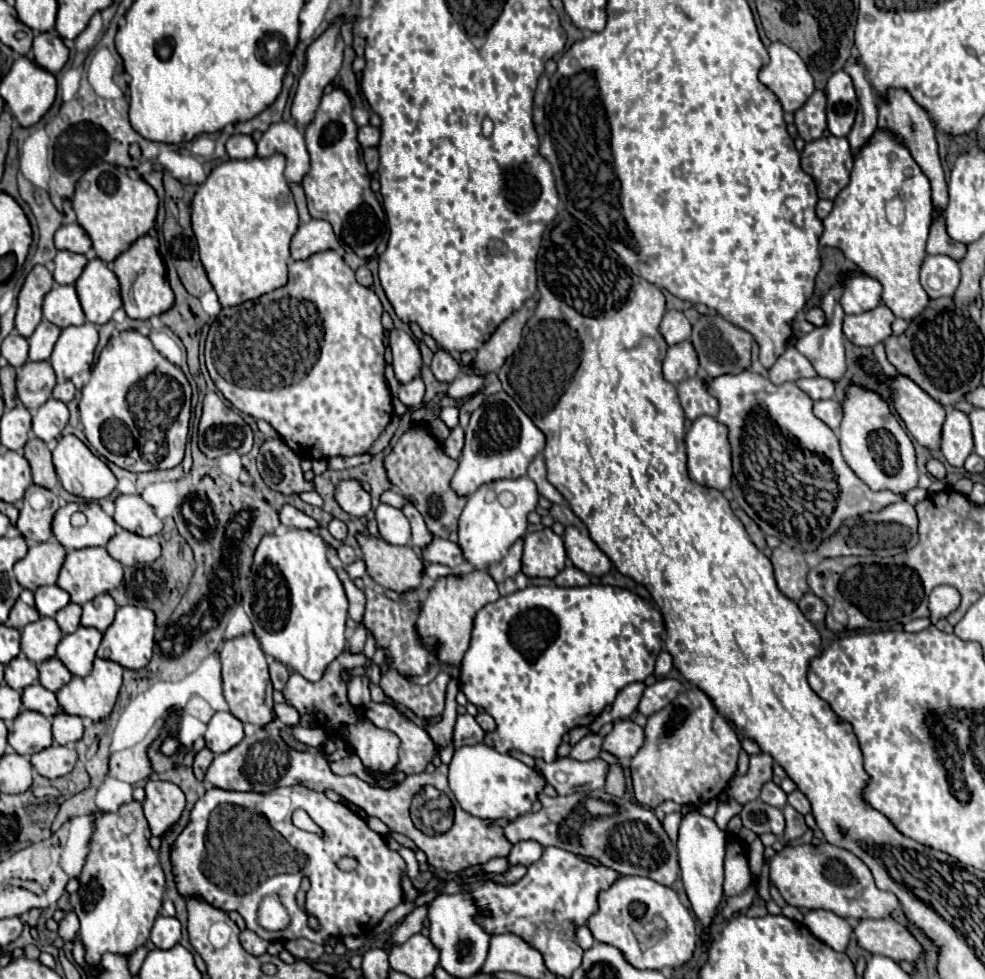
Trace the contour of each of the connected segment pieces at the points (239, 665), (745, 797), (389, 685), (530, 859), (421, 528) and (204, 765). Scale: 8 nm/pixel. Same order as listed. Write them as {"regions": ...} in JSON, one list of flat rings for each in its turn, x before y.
{"regions":[[[244,634,240,638,226,640,220,650,222,660,222,686,224,698,230,706,230,712,242,720,256,726,264,726,274,720,273,685,270,680,266,656,260,648,260,642,254,634]],[[768,754,750,756,750,768,744,776,734,776,728,784,728,796,736,802,746,804,760,796,760,790,766,782,772,780,772,758]],[[388,664,388,672,382,674,380,686,390,698,410,708,416,716,428,718,428,716,438,716,444,712,444,690,448,682,450,682,450,676,440,672,430,684,418,686,408,682,398,670,390,668]],[[526,840,526,842,518,842,512,846,512,852,508,854,508,860,510,860,510,866,530,866,534,864,536,860,540,860,542,856,542,846,534,840]],[[406,502,406,504,402,506,402,512,404,512,404,516,410,520,410,526,412,526,412,544,414,544,416,548,424,548,426,544,430,544,432,534,428,532,428,528,426,528,426,524,424,524,424,520,422,520,422,514,414,508,414,504]],[[202,748,200,752,196,752,194,762,192,762,192,770,194,770,194,776,196,776,198,780,204,778,204,772,208,770,208,766,210,766,212,760,214,760,214,754,212,754,208,748]]]}

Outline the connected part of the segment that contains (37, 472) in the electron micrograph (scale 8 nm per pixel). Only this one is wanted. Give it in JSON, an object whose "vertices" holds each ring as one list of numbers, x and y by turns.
{"vertices":[[30,436,30,440,24,446,24,456,30,462,34,484,38,484,42,488,48,488,48,490,58,486,58,476,56,476,54,466,52,466,50,450,40,438]]}

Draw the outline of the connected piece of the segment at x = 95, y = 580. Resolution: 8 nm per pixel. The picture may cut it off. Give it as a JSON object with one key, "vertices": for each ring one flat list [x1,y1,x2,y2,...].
{"vertices":[[100,546,98,548,80,548,80,550,72,550,66,554,66,560,62,564,62,570,60,570,56,584,70,594,72,602,82,606,88,600,92,600,94,596,118,588,122,582,122,576,124,576,122,564,118,560,114,560,106,552,106,548,100,548]]}

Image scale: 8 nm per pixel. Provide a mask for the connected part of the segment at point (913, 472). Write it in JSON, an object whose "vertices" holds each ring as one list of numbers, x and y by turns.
{"vertices":[[848,384,842,400,842,424,838,430,842,456,854,474,864,480,872,490,892,490,904,494,918,486,918,468,914,446,906,430,900,426,900,418,888,408,888,402,874,390,866,390,858,384]]}

